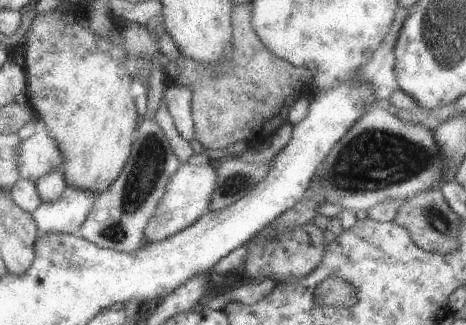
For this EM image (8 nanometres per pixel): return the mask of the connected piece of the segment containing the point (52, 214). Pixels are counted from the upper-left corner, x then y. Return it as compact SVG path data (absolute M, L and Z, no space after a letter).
M70 187L53 201L41 202L30 213L38 233L74 235L91 211L95 195Z

